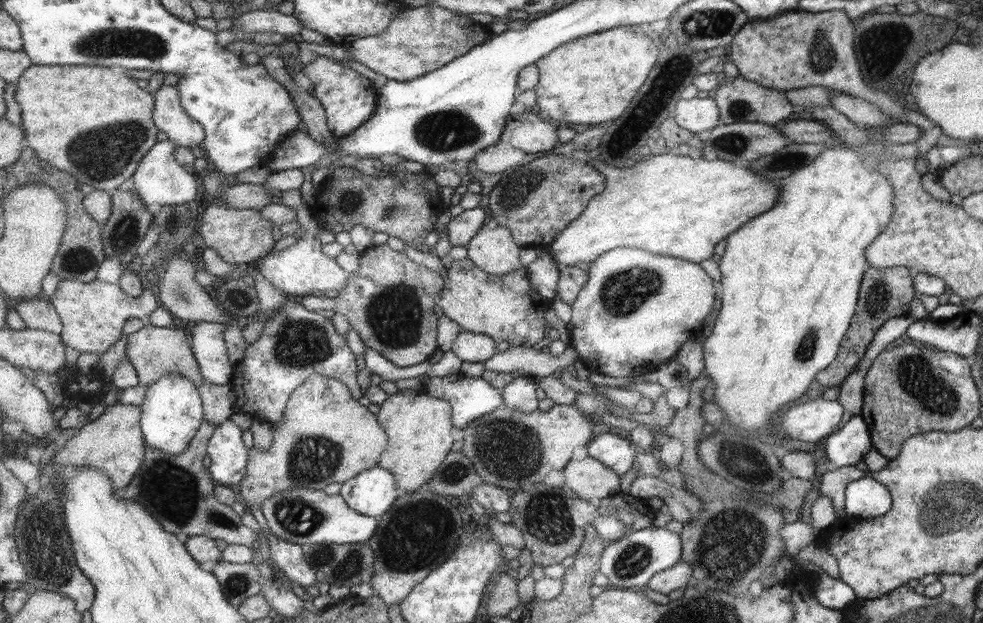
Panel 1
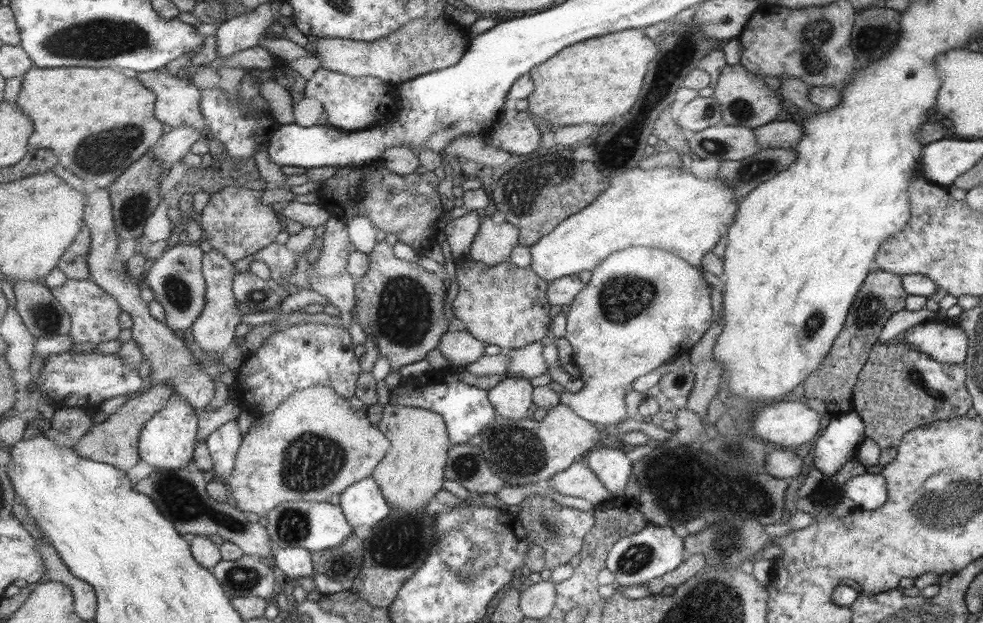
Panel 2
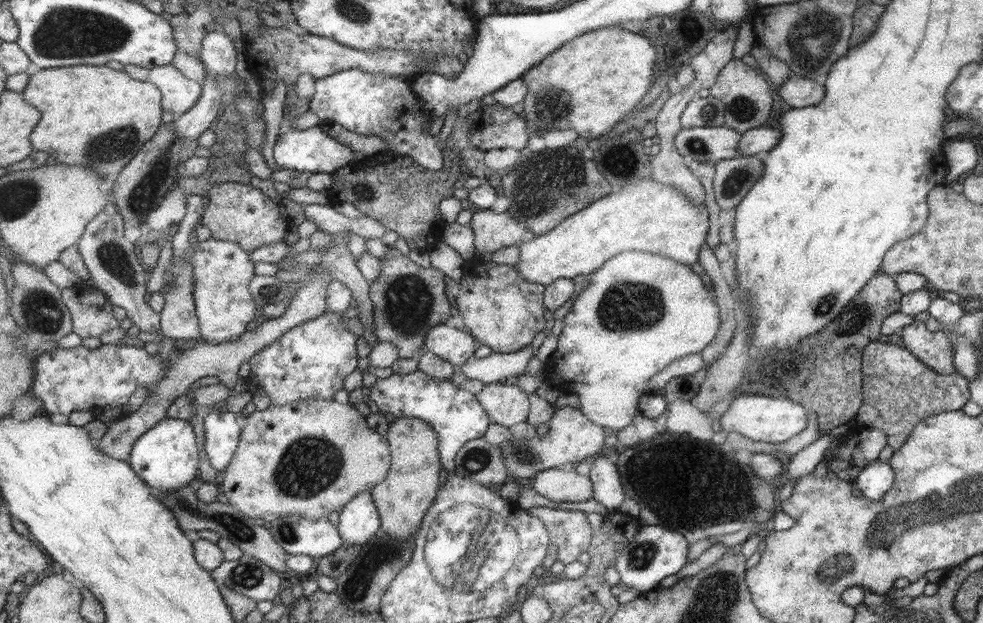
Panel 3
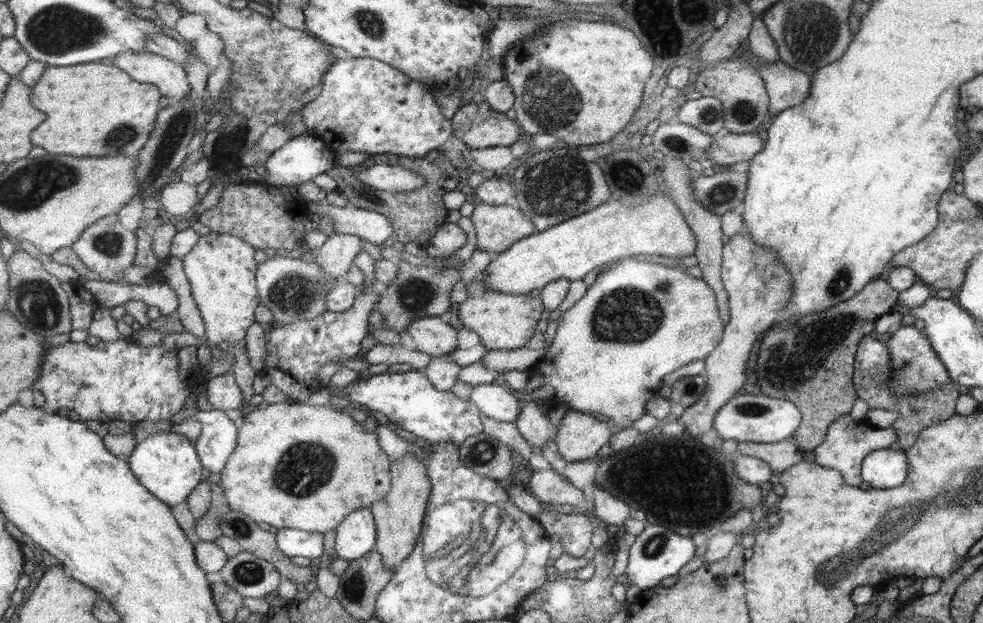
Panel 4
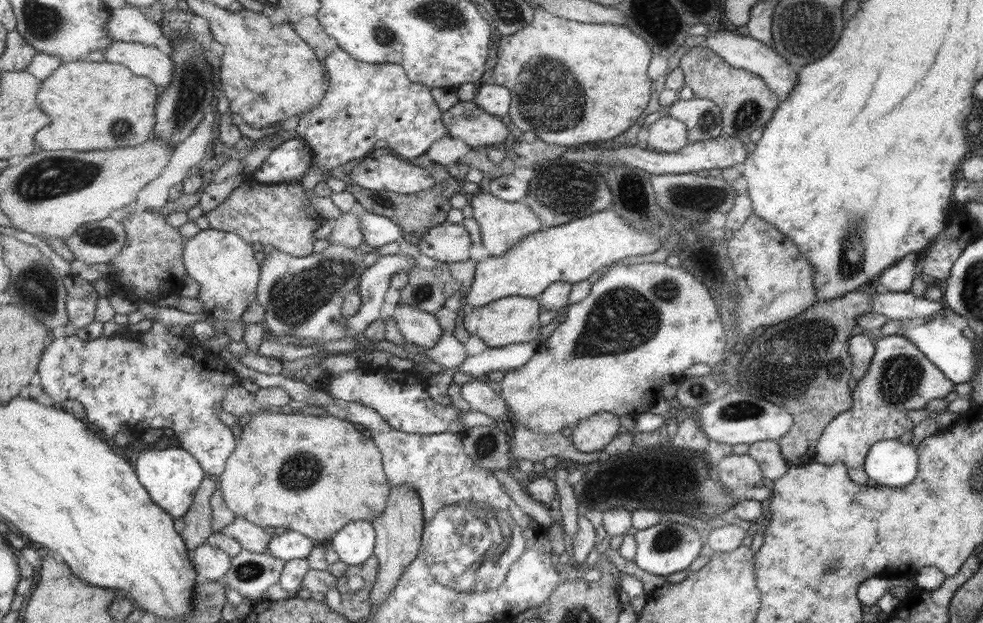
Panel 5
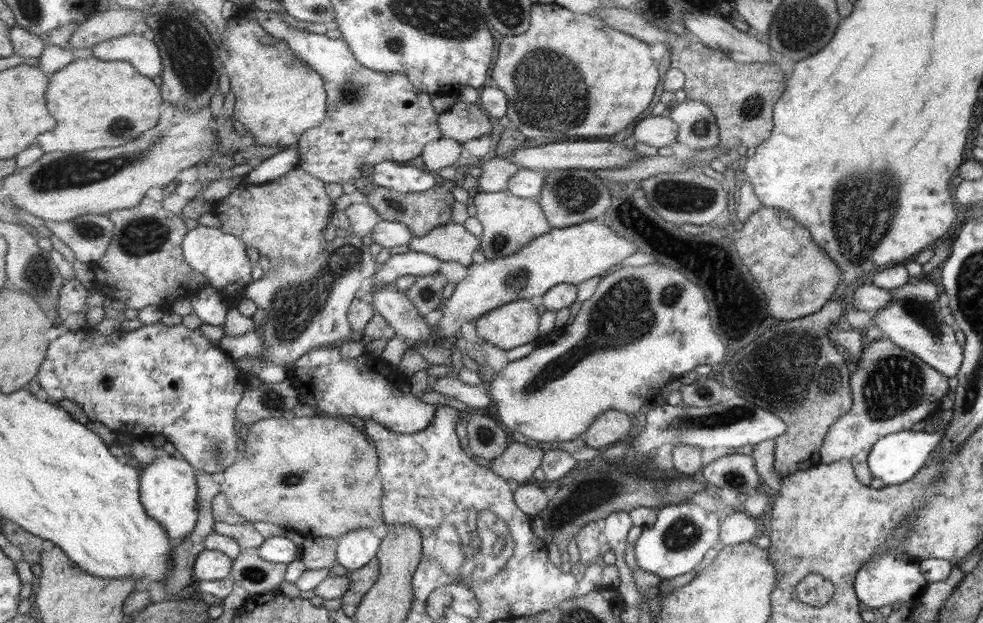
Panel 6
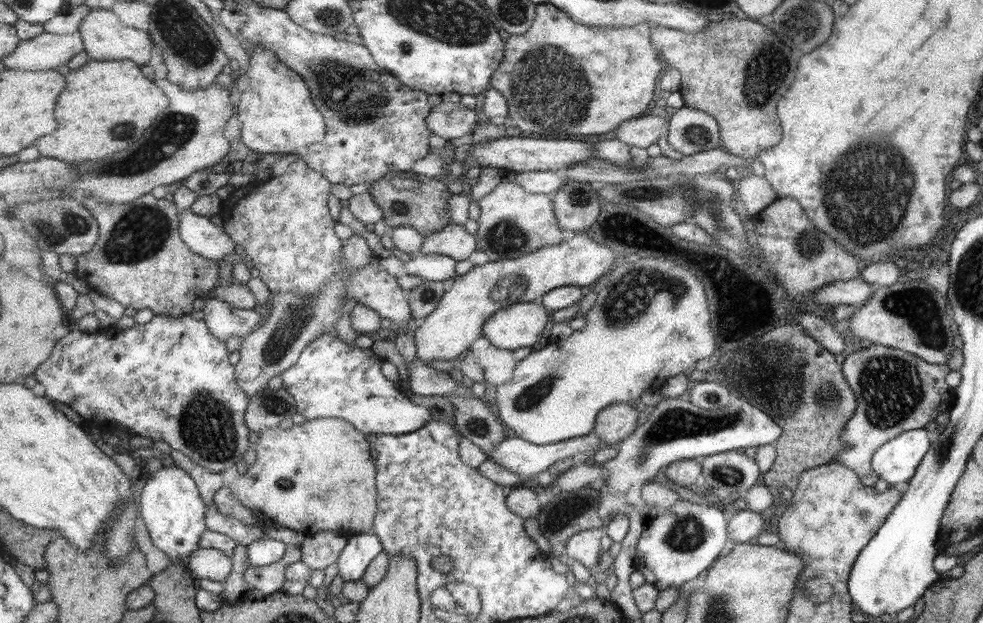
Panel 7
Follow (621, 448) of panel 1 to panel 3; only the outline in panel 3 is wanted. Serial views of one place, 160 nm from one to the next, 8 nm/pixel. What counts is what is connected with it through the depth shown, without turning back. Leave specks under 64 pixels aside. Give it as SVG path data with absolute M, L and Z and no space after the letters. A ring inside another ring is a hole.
M599 456L593 459L594 465L588 477L592 486L592 498L603 504L609 513L618 512L617 508L623 502L623 488L619 484L617 470L611 462Z

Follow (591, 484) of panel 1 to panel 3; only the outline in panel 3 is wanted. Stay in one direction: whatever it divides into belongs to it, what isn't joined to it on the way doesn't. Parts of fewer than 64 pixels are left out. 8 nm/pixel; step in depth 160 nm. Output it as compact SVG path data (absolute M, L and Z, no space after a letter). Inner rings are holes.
M557 468L540 470L529 481L539 496L553 502L585 502L592 498L588 475L581 476L574 470L563 472Z

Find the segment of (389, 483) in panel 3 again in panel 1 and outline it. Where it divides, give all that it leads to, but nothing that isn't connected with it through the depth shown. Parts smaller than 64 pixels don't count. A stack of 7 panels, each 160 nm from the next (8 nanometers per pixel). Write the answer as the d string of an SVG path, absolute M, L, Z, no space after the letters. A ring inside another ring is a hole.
M399 390L382 404L377 418L388 431L389 445L378 466L393 473L397 488L403 496L422 490L451 452L451 414L452 407L448 402L425 396L419 390Z

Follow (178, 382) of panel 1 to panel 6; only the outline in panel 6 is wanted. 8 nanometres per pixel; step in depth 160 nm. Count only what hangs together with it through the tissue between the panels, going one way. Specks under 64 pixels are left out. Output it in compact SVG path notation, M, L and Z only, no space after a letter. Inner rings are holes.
M167 456L147 465L142 472L140 497L147 514L157 519L171 540L185 540L195 529L200 518L200 490L197 471L185 458Z

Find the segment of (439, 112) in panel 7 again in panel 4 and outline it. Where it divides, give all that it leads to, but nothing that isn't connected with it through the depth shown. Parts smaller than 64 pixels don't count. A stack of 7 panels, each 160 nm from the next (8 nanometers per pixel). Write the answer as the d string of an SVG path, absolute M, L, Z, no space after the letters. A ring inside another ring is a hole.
M485 101L461 106L450 122L451 139L462 141L470 149L508 147L519 136L519 127L513 119L492 110Z

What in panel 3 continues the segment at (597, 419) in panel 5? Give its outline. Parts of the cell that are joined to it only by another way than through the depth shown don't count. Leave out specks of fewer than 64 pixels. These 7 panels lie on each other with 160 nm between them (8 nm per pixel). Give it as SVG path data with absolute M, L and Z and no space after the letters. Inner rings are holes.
M568 406L555 409L547 426L548 431L541 438L535 436L535 438L527 440L526 437L521 437L521 439L512 437L509 444L504 442L499 447L506 469L517 480L527 482L540 470L558 468L566 462L578 463L581 460L589 459L589 456L595 456L601 450L603 436L606 436L603 434L601 426L585 418L580 410Z

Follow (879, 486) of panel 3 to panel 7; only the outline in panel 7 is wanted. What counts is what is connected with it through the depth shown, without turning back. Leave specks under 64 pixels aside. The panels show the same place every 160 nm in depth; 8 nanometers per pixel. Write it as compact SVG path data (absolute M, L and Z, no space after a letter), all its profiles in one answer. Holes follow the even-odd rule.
M924 428L906 430L877 449L872 456L872 469L889 486L907 484L928 450Z

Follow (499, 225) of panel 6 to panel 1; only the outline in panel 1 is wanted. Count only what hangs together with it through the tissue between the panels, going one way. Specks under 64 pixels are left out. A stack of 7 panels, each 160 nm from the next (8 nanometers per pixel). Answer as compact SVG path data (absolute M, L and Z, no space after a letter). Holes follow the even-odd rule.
M482 226L467 243L466 257L487 274L505 274L518 269L520 247L508 228Z

